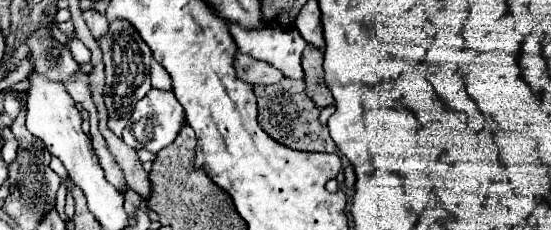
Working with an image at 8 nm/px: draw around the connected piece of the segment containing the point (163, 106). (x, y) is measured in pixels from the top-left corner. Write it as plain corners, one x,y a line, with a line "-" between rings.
152,88
142,100
138,100
138,104
132,110
132,116
122,132
122,140
124,144
128,144
134,150
146,148
150,152
160,152
162,148
166,148
168,144
174,142
174,138
178,136
180,128
184,126
184,108
180,106
180,102
176,100
174,92
162,92

